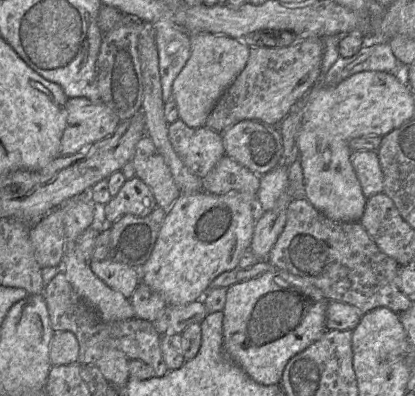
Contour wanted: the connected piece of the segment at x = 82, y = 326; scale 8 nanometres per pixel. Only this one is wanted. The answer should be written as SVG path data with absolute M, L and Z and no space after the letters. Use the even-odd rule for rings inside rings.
M63 272L58 273L46 286L43 292L49 314L50 325L54 332L70 331L79 344L78 363L80 365L96 365L108 349L123 351L129 359L140 359L149 364L155 376L165 375L169 369L163 360L160 347L161 336L151 322L133 317L112 323L101 320L73 289Z

